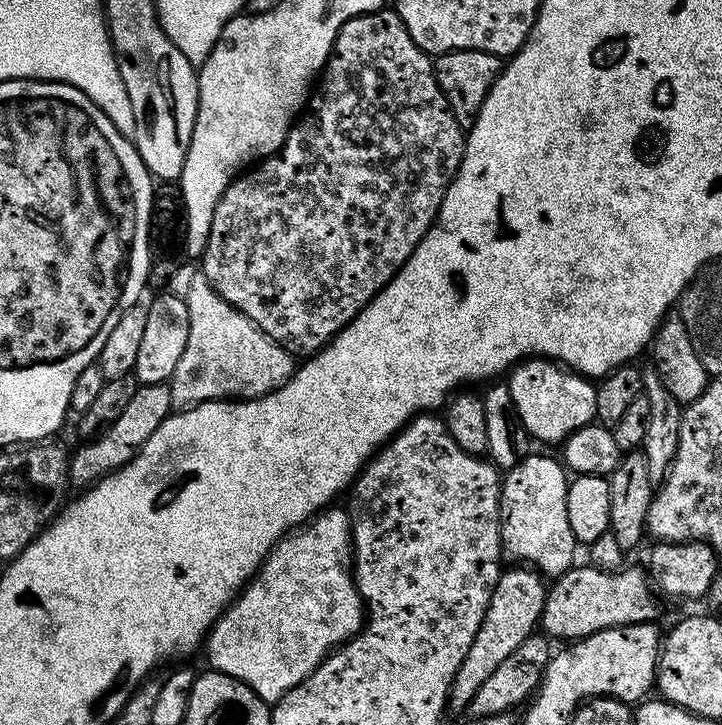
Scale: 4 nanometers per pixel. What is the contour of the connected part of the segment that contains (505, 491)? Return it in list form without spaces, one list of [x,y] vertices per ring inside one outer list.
[[[539,454],[525,456],[514,467],[507,469],[500,485],[500,543],[503,555],[513,556],[516,559],[513,561],[523,562],[548,578],[558,577],[573,567],[575,560],[572,559],[576,556],[576,548],[578,549],[574,530],[570,530],[570,517],[566,514],[570,476],[565,465],[557,457],[556,460],[552,456]]]

